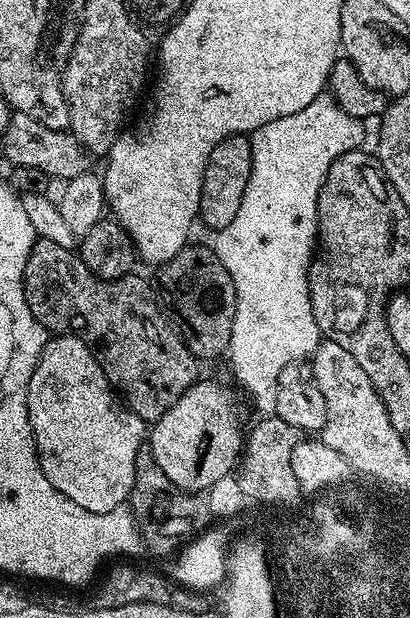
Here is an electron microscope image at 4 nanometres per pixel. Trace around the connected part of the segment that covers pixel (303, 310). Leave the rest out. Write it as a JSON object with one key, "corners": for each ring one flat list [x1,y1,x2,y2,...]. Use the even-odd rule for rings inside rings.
{"corners":[[325,93,310,101,306,109,298,109,298,113,290,113,290,117,278,117,278,121,270,121,270,125,262,125,251,132,252,168,242,206,230,225,211,236,212,253,222,261,226,273,230,273,236,294,234,329,226,355,232,358,232,371,237,381,256,398,260,413,271,412,276,402,277,365,307,360,320,348,322,336,308,296,308,273,314,259,312,246,315,248,318,243,318,197,324,185,324,174,332,162,339,155,361,146,364,127,361,120,350,117,350,113,342,113,332,96]]}

